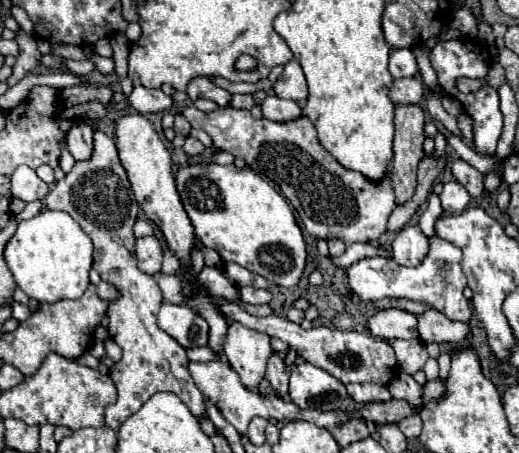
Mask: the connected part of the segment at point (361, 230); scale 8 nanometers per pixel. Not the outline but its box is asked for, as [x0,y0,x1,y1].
[183,107,397,245]

